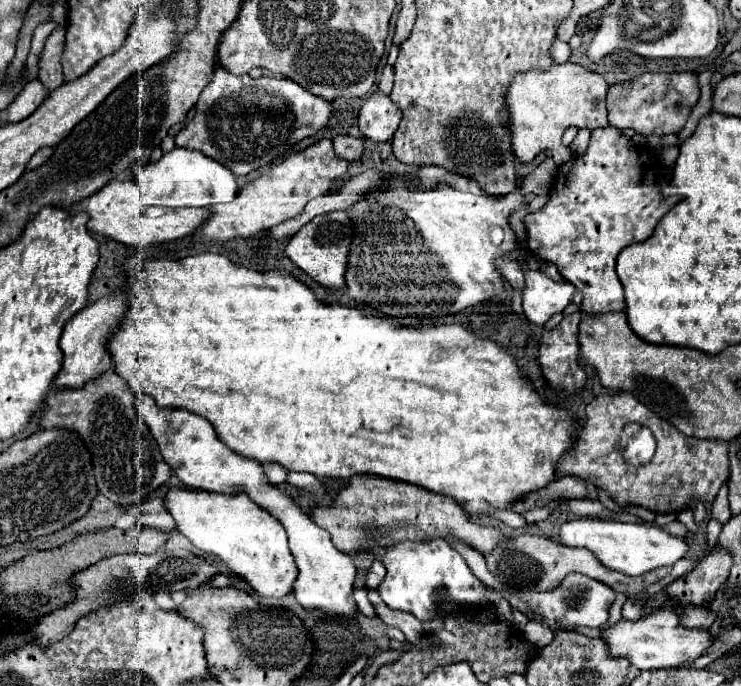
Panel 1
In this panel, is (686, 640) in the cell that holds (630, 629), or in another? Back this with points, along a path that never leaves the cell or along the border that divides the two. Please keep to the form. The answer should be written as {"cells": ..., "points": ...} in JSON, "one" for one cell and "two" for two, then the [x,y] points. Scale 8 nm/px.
{"cells":"one","points":[[631,645]]}

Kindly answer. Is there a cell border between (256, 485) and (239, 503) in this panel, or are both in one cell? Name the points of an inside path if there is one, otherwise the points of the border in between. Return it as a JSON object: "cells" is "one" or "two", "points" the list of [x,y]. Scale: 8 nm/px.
{"cells":"two","points":[[187,488],[195,491],[229,495],[246,493],[256,504],[265,508],[284,525],[289,540],[290,552],[292,552],[295,561]]}

